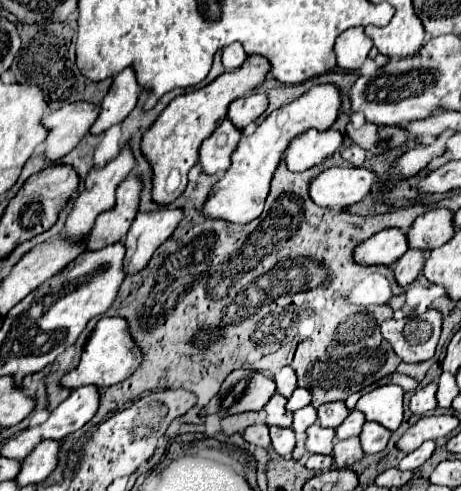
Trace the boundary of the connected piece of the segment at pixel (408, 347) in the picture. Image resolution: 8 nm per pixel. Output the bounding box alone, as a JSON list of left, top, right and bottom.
[380,309,442,363]

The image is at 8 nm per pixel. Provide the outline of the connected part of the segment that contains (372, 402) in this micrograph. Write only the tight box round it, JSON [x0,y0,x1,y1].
[356,385,404,431]

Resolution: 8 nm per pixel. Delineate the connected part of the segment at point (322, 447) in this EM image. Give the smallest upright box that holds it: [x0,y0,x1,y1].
[306,423,334,455]

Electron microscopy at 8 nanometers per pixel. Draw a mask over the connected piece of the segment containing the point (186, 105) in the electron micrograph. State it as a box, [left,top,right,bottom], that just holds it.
[142,55,268,203]

